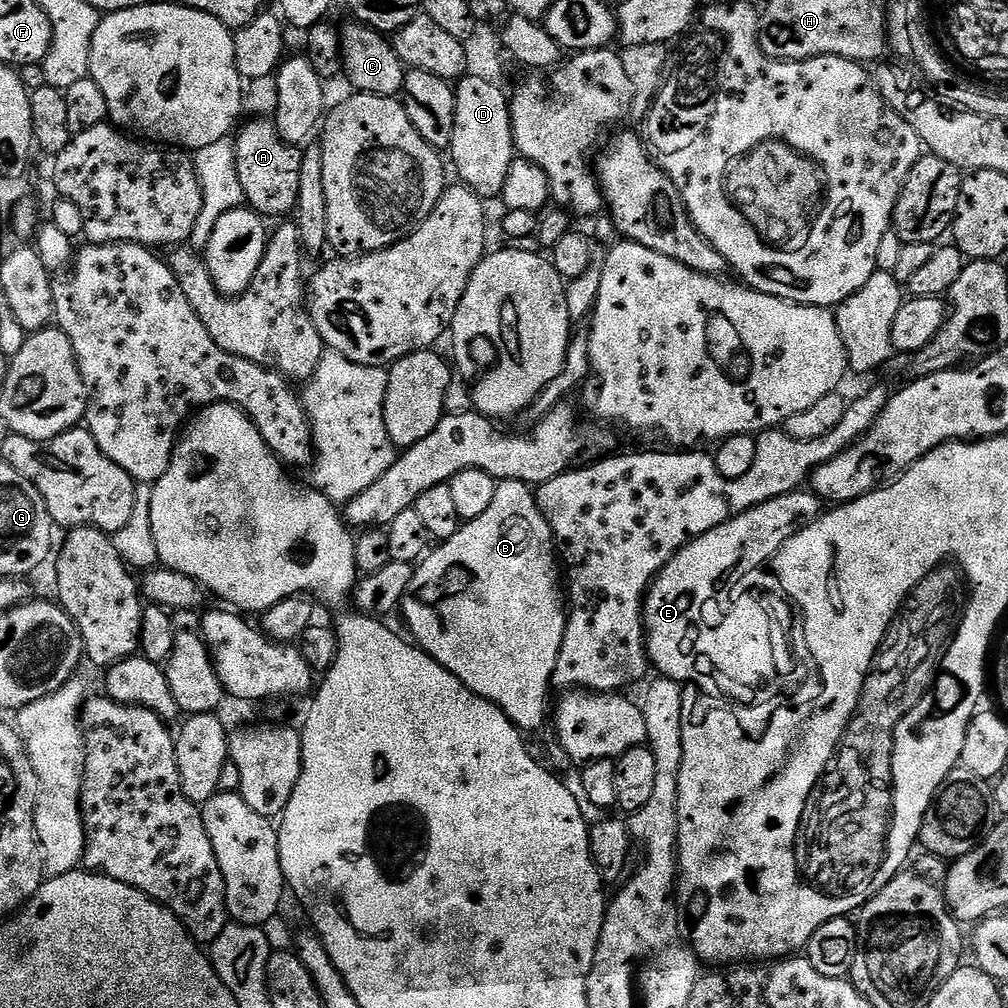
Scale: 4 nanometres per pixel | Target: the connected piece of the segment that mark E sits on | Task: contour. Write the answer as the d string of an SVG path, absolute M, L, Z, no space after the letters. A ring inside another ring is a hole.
M797 490L790 494L782 494L778 498L770 498L770 502L762 502L756 508L746 510L714 526L714 530L688 541L652 581L652 586L644 597L644 635L648 642L648 658L651 667L661 676L687 682L690 678L688 668L692 669L692 664L688 664L688 656L684 656L684 646L692 629L693 620L700 619L700 616L708 616L708 604L716 604L712 596L716 596L720 588L728 588L728 584L732 584L736 576L744 576L748 568L756 568L756 565L767 562L794 533L801 532L818 519L825 508L825 501L821 500L815 492Z

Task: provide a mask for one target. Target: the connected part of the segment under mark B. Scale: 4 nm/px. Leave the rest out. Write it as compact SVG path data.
M500 482L496 485L494 502L490 502L486 514L478 514L478 518L461 523L460 528L448 540L439 546L433 547L419 561L418 567L413 571L412 581L408 592L402 601L402 613L408 628L412 631L411 639L419 647L423 648L429 656L433 656L437 662L450 674L454 674L474 694L488 700L494 706L498 706L510 718L510 722L520 729L521 733L536 732L544 724L544 719L550 716L550 700L548 704L548 692L552 688L552 675L558 666L558 654L562 650L564 631L568 625L568 613L566 611L566 596L562 591L562 568L558 563L558 549L553 541L551 526L544 520L540 513L536 494L531 483L513 484Z

